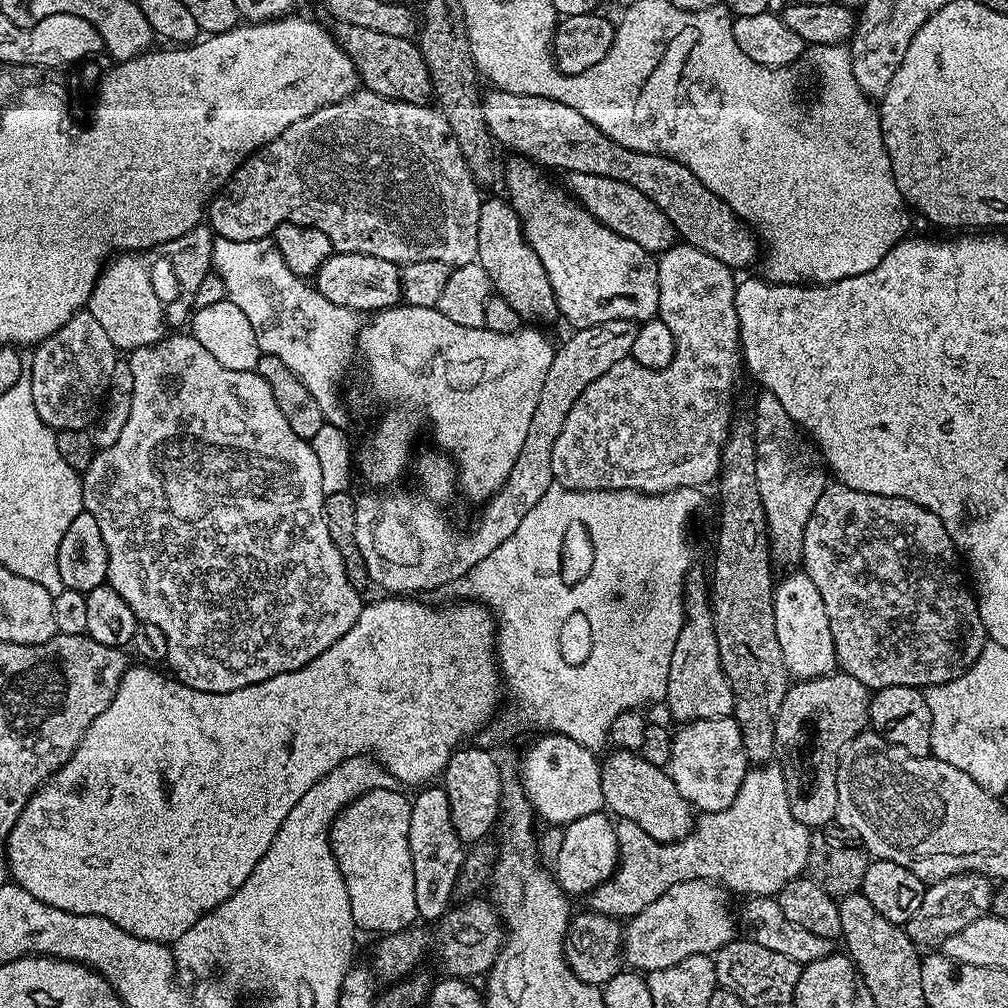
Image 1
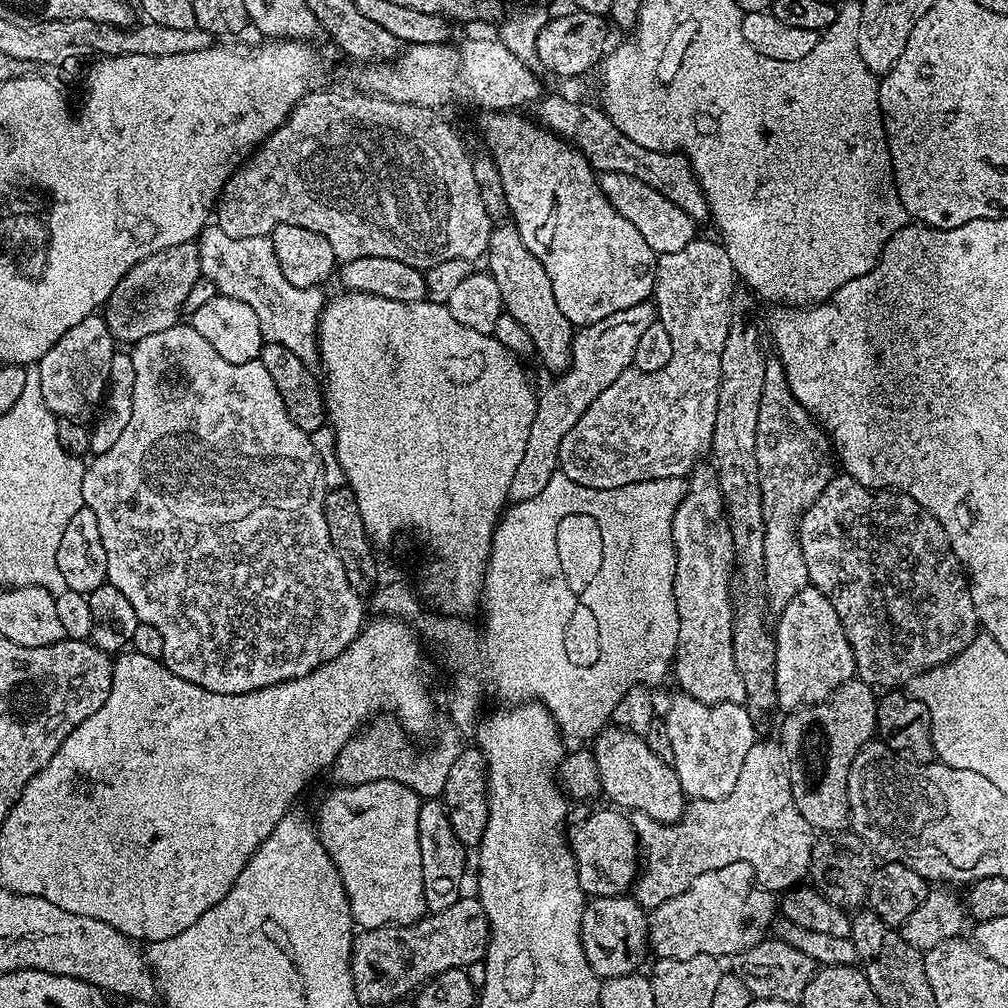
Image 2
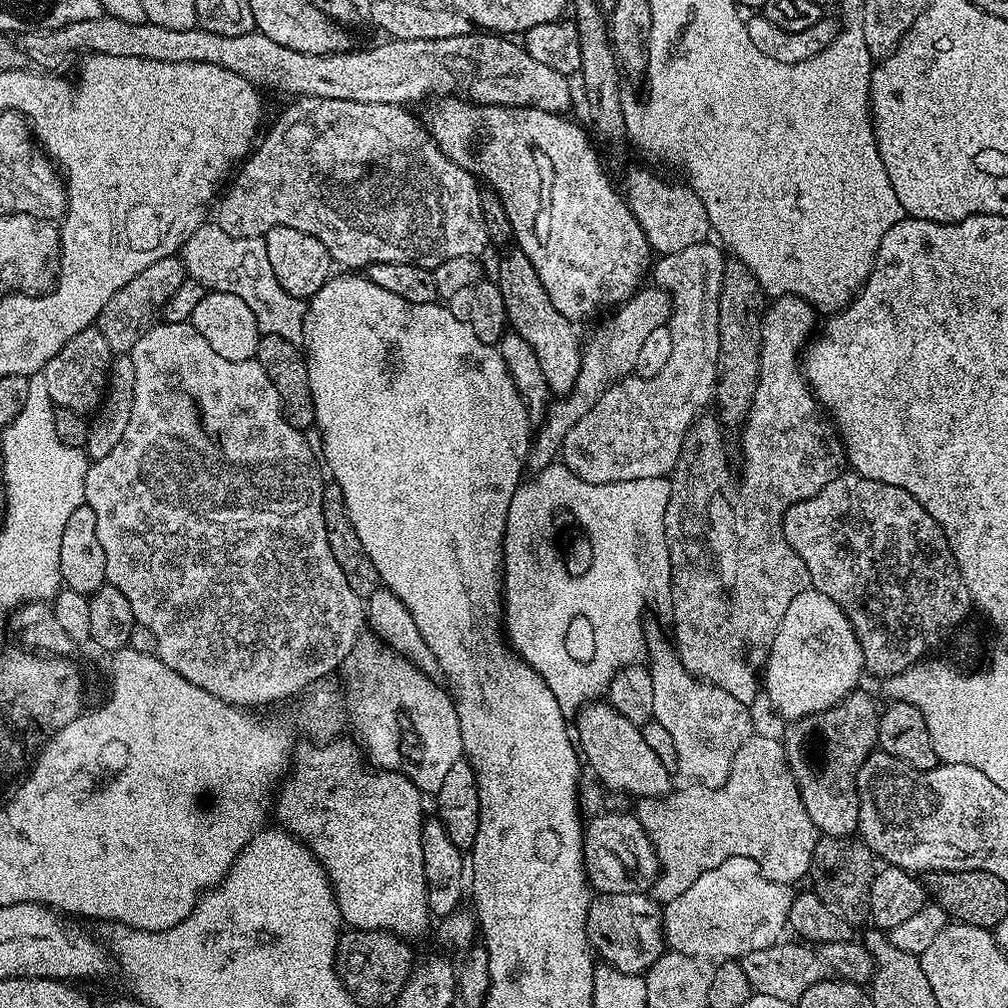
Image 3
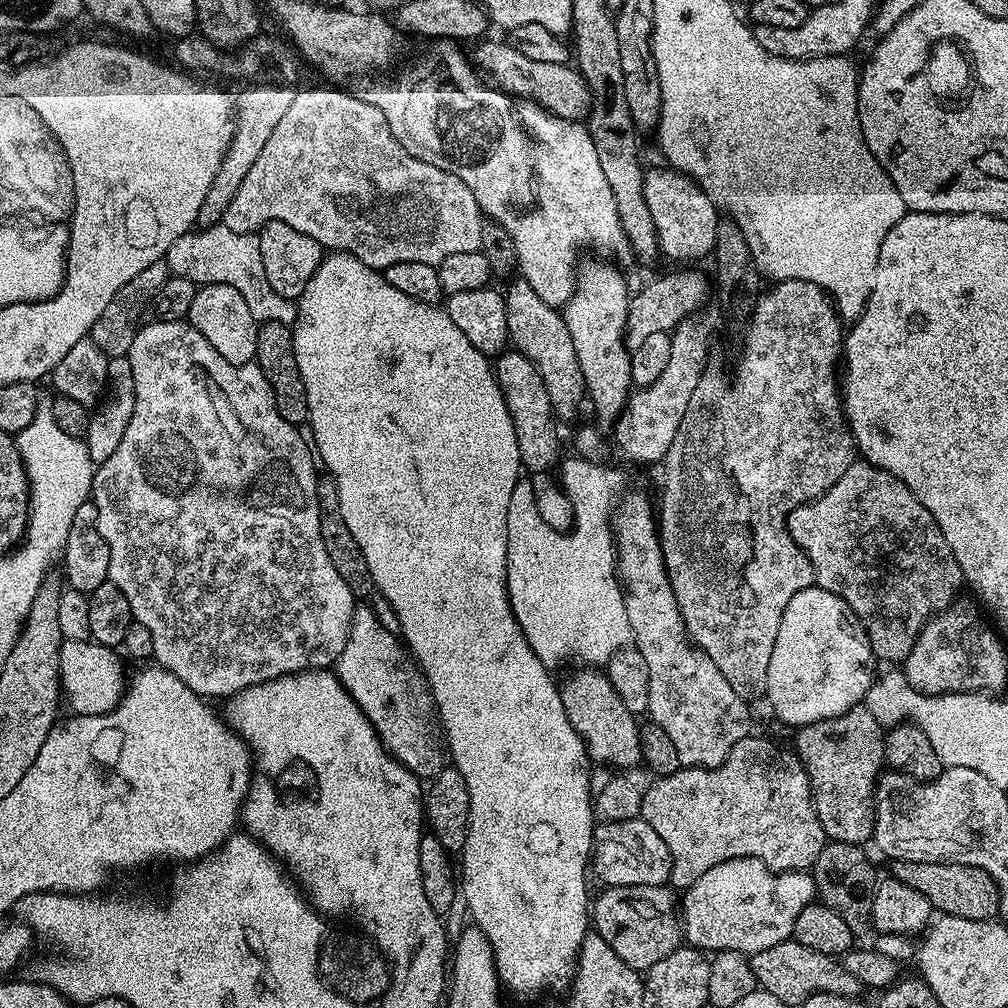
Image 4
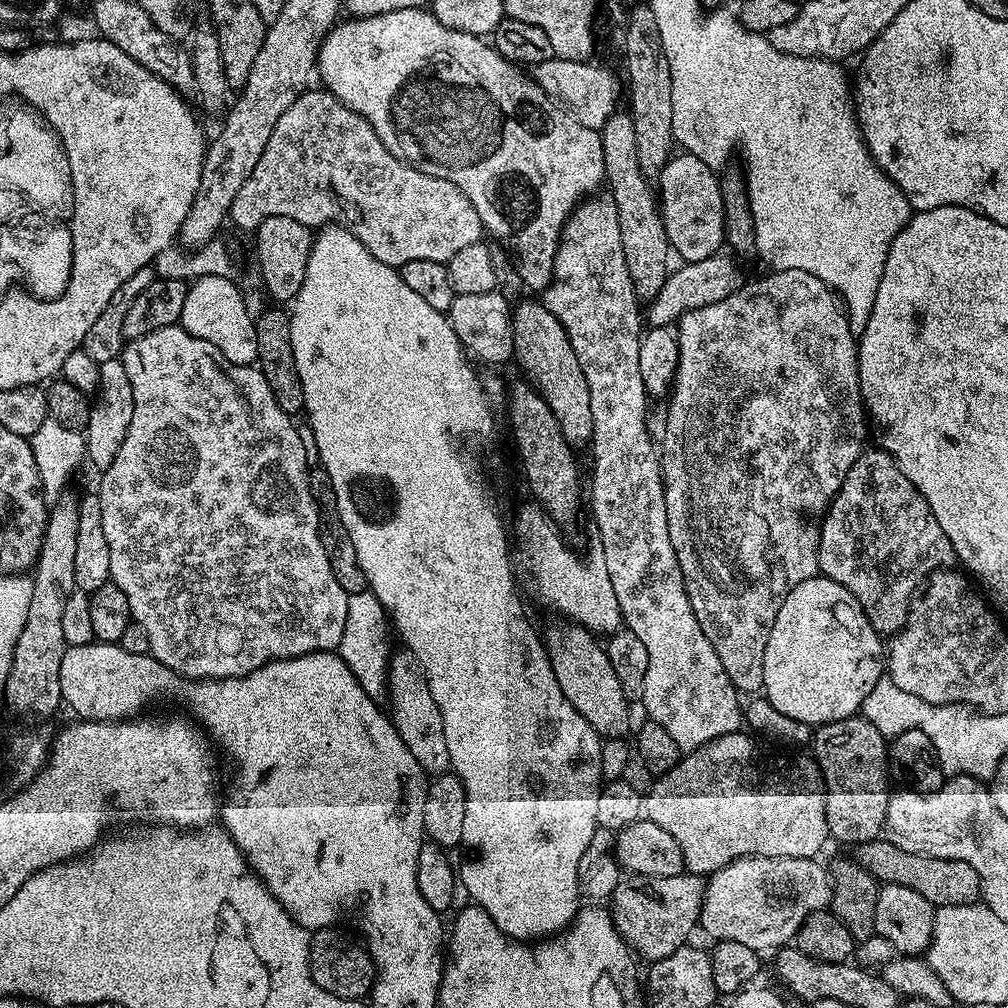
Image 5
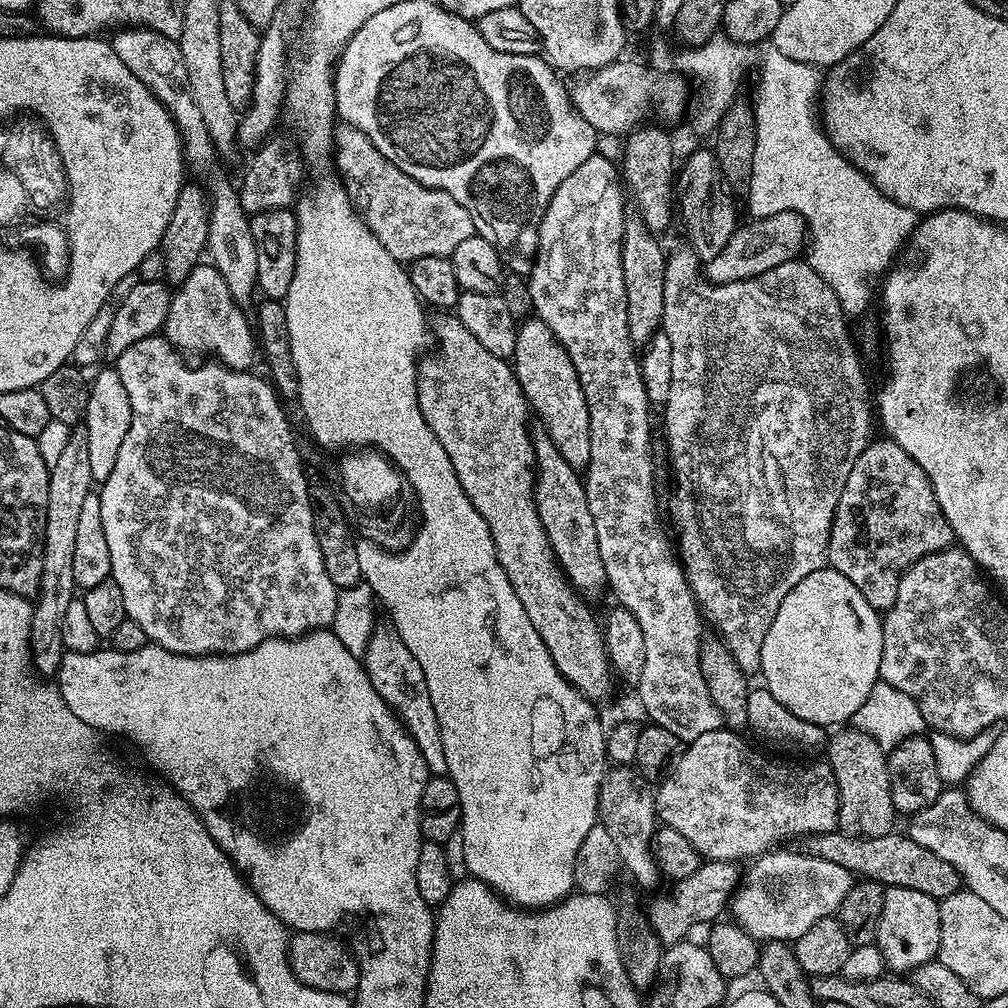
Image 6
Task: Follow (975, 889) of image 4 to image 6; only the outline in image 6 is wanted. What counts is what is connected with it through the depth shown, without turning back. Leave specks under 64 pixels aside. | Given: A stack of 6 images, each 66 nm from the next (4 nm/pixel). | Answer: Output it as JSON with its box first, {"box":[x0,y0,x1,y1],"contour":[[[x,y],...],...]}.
{"box":[807,830,962,901],"contour":[[[837,830],[811,837],[807,844],[807,851],[811,855],[834,862],[836,866],[842,866],[854,876],[876,880],[885,887],[906,886],[941,901],[959,891],[962,886],[960,875],[950,862],[942,862],[933,851],[926,850],[902,832],[898,834],[893,830],[876,838],[862,838]]]}

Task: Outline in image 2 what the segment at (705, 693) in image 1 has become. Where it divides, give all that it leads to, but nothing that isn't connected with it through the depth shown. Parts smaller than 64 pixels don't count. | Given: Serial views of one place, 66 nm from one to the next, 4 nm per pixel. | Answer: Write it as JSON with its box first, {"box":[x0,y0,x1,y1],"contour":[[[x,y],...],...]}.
{"box":[672,466,746,704],"contour":[[[704,466],[691,473],[686,491],[672,519],[672,541],[676,551],[674,570],[674,606],[678,610],[678,646],[674,661],[674,680],[680,683],[683,695],[703,704],[744,704],[746,688],[736,673],[732,654],[732,618],[734,600],[728,597],[728,575],[734,572],[732,535],[728,529],[728,518],[724,501],[720,498],[720,487],[711,467]]]}

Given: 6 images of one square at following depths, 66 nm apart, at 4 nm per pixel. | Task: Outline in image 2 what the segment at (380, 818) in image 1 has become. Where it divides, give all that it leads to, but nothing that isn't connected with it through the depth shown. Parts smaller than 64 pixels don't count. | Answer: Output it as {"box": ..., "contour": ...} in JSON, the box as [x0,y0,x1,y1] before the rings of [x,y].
{"box":[314,780,425,929],"contour":[[[379,780],[378,782],[366,782],[353,788],[347,786],[333,787],[333,792],[320,804],[320,809],[314,815],[316,832],[320,835],[322,846],[330,854],[338,874],[342,878],[342,886],[348,895],[352,919],[361,929],[382,928],[385,926],[411,926],[425,915],[424,895],[422,894],[422,850],[418,850],[418,810],[422,798],[413,788],[406,786],[397,780]]]}

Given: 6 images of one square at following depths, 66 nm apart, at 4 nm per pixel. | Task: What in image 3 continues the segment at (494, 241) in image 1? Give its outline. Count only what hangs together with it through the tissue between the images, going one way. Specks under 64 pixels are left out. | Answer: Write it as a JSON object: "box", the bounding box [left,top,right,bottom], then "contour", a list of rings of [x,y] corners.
{"box":[494,250,582,397],"contour":[[[511,250],[500,260],[500,269],[494,275],[494,283],[500,288],[504,309],[508,315],[507,327],[511,331],[522,334],[542,366],[542,374],[546,377],[546,386],[553,397],[565,396],[578,380],[582,340],[576,337],[573,321],[567,320],[558,310],[554,310],[554,302],[542,290],[542,282],[538,282],[538,274],[526,254],[519,250]]]}

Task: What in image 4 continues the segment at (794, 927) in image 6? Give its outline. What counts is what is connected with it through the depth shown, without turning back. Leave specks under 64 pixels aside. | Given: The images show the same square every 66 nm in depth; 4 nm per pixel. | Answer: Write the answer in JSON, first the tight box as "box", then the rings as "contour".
{"box":[682,856,817,954],"contour":[[[735,856],[706,870],[683,893],[682,936],[691,947],[708,954],[761,952],[789,939],[798,914],[817,896],[816,882],[807,871],[775,872],[758,858]]]}

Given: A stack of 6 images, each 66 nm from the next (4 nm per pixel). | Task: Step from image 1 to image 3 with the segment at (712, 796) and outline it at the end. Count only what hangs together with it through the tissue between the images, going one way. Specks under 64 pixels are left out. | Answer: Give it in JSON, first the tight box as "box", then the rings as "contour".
{"box":[646,631,753,788],"contour":[[[649,631],[646,636],[646,667],[651,672],[654,686],[654,710],[652,719],[657,720],[662,727],[670,733],[676,751],[676,768],[684,776],[689,776],[693,785],[701,788],[717,788],[726,782],[730,774],[730,766],[734,762],[734,754],[753,735],[752,716],[749,705],[738,702],[726,690],[714,688],[695,676],[689,674],[676,649],[660,632]]]}

